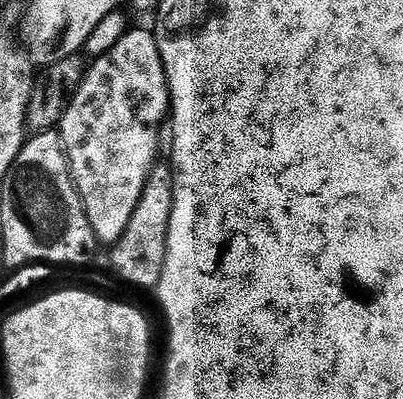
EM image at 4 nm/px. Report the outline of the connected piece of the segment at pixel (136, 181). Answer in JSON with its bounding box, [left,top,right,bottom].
[59,28,171,246]

